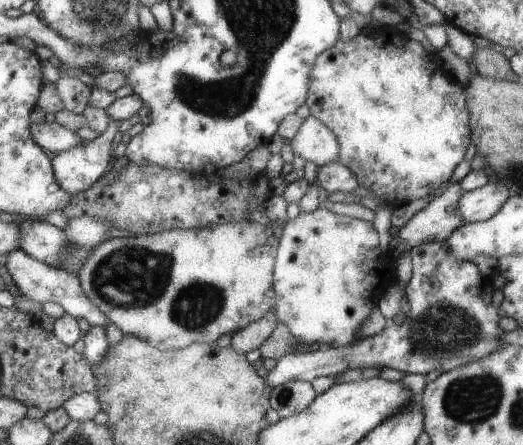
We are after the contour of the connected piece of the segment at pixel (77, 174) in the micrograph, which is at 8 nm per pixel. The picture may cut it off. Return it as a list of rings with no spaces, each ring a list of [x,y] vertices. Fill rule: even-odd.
[[[110,119],[107,129],[96,140],[58,153],[53,160],[53,173],[66,192],[80,193],[101,178],[112,160],[110,148],[118,131],[117,121]]]

